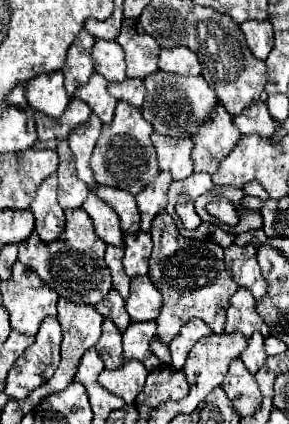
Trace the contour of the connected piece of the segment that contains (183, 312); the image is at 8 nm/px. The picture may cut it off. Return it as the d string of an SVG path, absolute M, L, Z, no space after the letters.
M166 211L154 217L150 237L154 243L154 251L150 255L148 277L164 297L162 311L156 319L160 341L168 345L178 335L182 325L186 325L194 317L202 319L214 333L222 333L228 301L238 289L224 267L224 249L214 241L182 237Z

